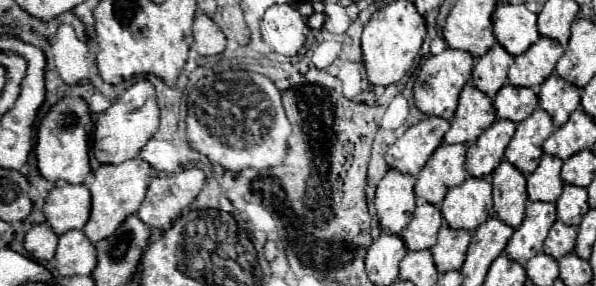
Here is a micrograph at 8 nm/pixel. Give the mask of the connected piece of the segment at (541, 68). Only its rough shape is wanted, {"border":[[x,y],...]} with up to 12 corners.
{"border":[[542,36],[516,56],[510,84],[540,86],[564,48]]}

